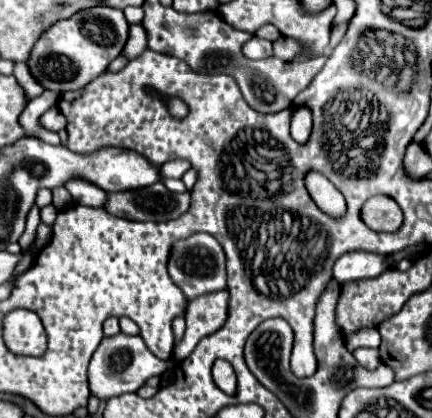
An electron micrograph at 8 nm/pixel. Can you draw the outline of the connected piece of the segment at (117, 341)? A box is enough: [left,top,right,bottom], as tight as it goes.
[89,334,169,400]

